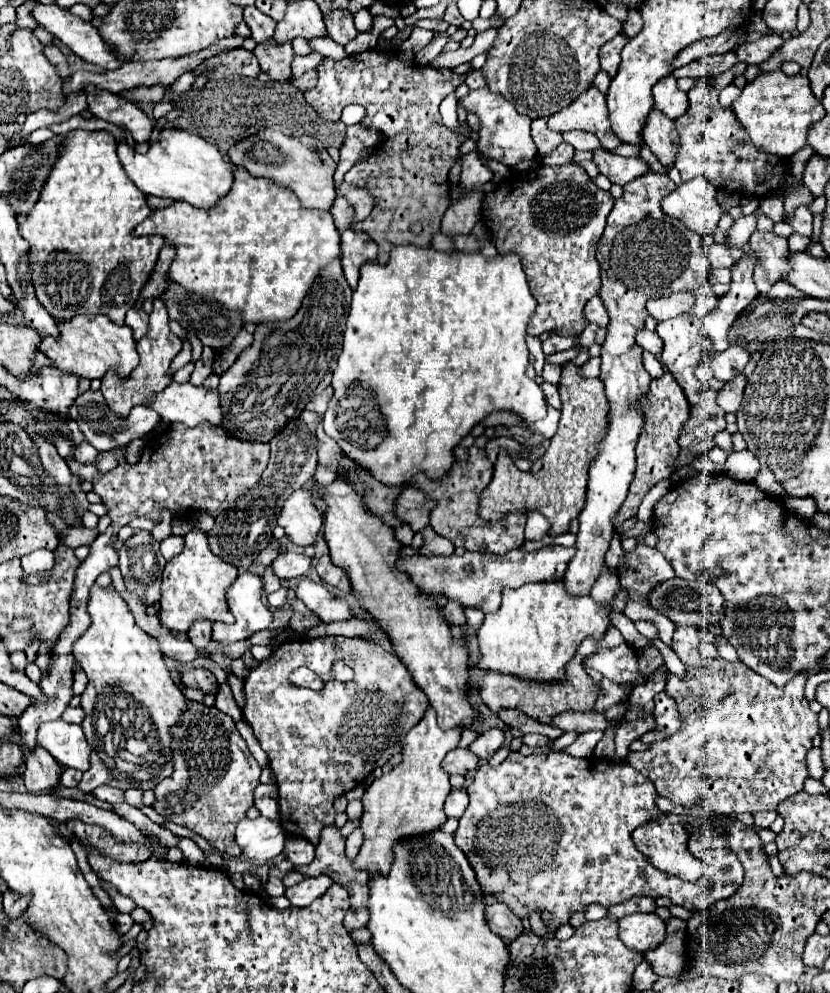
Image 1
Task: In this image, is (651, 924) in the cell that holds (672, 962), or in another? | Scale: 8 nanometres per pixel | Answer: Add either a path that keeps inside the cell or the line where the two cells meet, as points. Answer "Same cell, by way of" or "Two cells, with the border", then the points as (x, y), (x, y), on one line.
Two cells, with the border (643, 954), (645, 950), (653, 949), (655, 946), (659, 945), (659, 942), (663, 941), (663, 938), (666, 934), (665, 923)

